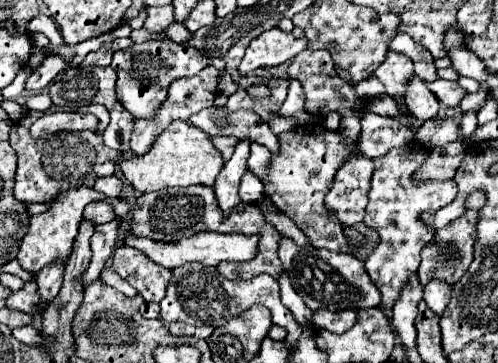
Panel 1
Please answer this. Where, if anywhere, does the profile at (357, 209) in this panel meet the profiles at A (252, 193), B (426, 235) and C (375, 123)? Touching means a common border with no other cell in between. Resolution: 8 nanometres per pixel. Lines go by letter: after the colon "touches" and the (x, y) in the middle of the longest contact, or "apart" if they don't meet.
A: apart
B: touches (369, 190)
C: touches (361, 155)

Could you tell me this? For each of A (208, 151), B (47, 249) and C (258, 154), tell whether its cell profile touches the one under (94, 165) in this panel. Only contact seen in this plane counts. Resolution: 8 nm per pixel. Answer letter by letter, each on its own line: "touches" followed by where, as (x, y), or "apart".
A: touches (118, 163)
B: touches (71, 189)
C: apart

